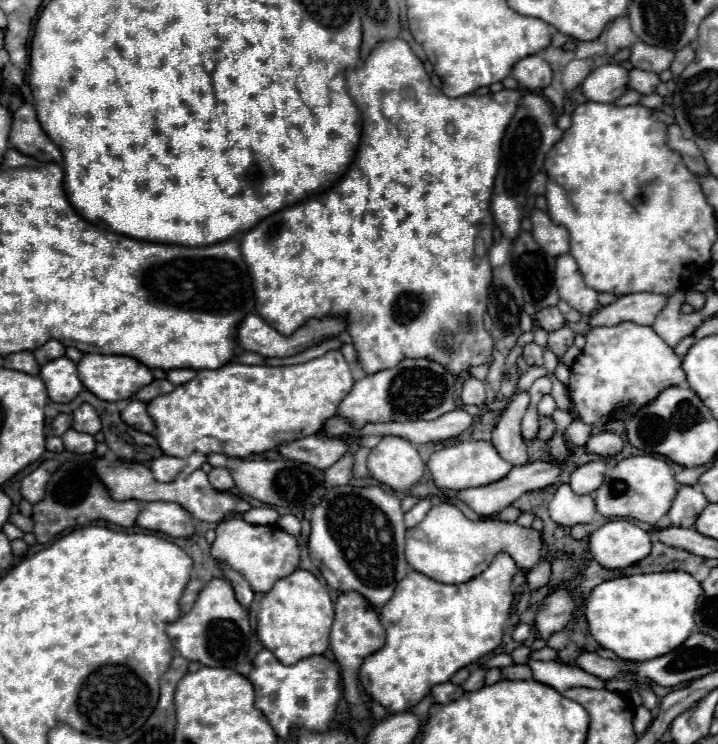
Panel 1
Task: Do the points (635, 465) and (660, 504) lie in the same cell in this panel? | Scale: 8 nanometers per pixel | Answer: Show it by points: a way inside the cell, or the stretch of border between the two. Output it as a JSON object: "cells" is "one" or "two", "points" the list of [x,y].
{"cells":"one","points":[[649,484]]}

